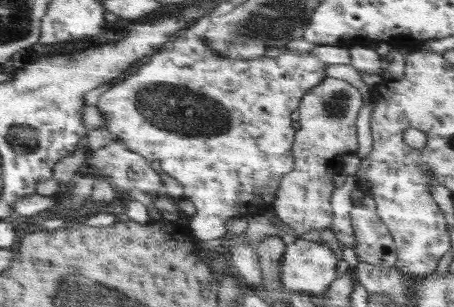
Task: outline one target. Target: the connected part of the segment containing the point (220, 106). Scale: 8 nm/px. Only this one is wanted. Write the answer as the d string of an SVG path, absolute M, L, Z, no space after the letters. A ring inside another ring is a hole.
M182 34L176 36L173 48L169 51L158 50L152 53L144 60L143 66L134 74L127 76L125 79L103 89L101 96L97 100L97 108L106 116L105 126L111 134L117 136L117 140L122 140L129 150L139 153L143 158L149 161L149 164L154 160L159 161L159 168L170 174L177 180L184 190L183 198L189 200L196 208L196 213L188 221L192 230L192 234L201 241L213 240L213 238L226 237L225 223L230 218L248 217L256 214L263 214L273 210L274 198L279 190L279 184L284 174L293 170L294 156L291 154L294 134L293 120L291 114L295 112L301 102L301 98L307 94L307 90L311 90L313 86L321 84L325 78L325 68L328 64L317 58L313 53L295 53L287 47L280 49L280 54L277 57L260 57L250 59L232 59L225 55L217 54L211 47L207 45L204 37L192 34Z

